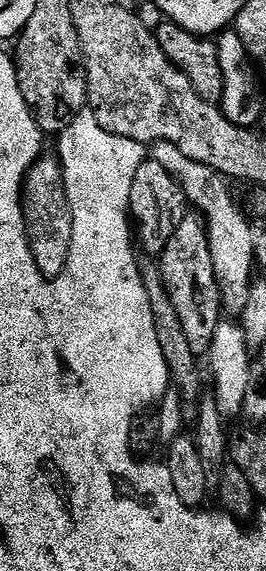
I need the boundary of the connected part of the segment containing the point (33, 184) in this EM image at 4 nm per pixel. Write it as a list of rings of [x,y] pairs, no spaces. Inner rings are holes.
[[[42,156],[23,175],[21,211],[25,221],[25,234],[29,238],[31,256],[45,278],[58,278],[69,259],[73,235],[73,207],[61,181],[61,164],[56,157]]]

